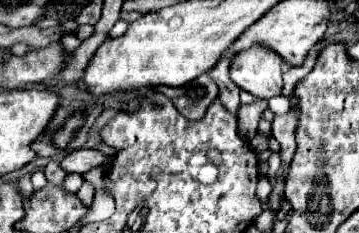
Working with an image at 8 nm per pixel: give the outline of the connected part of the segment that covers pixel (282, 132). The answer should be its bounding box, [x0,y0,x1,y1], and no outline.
[273,94,297,172]

